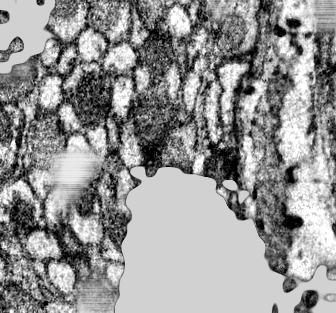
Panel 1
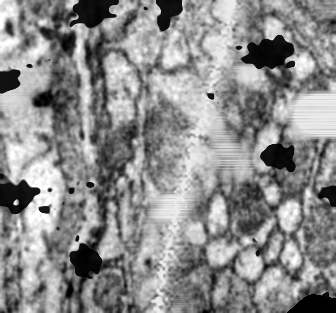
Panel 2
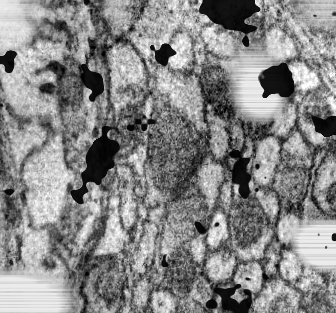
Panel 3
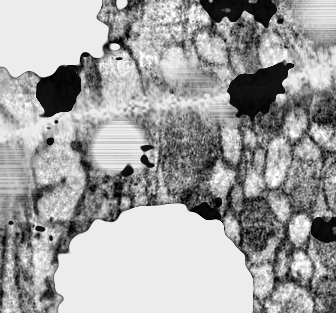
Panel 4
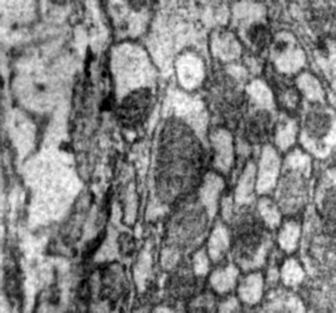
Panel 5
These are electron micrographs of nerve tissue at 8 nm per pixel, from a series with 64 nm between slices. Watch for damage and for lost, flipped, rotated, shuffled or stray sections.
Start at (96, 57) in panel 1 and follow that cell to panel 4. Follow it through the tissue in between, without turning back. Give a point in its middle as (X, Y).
(261, 280)

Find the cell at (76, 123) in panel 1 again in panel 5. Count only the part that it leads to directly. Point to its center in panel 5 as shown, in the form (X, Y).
(272, 220)

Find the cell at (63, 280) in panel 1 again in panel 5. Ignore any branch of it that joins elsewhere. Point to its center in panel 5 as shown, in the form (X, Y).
(288, 58)

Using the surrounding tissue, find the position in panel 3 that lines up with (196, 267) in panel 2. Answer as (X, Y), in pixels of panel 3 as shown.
(196, 275)

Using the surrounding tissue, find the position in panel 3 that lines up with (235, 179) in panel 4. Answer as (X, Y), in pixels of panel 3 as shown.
(225, 182)

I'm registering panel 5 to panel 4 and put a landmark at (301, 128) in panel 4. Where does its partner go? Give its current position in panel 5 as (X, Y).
(291, 131)

